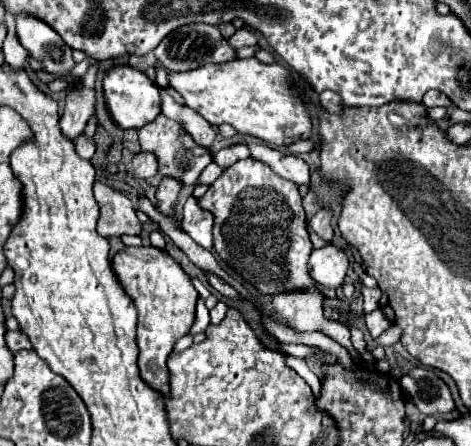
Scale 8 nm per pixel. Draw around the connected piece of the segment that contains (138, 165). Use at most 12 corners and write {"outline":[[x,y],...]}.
{"outline":[[138,152],[132,160],[138,178],[152,178],[158,162],[152,152]]}

